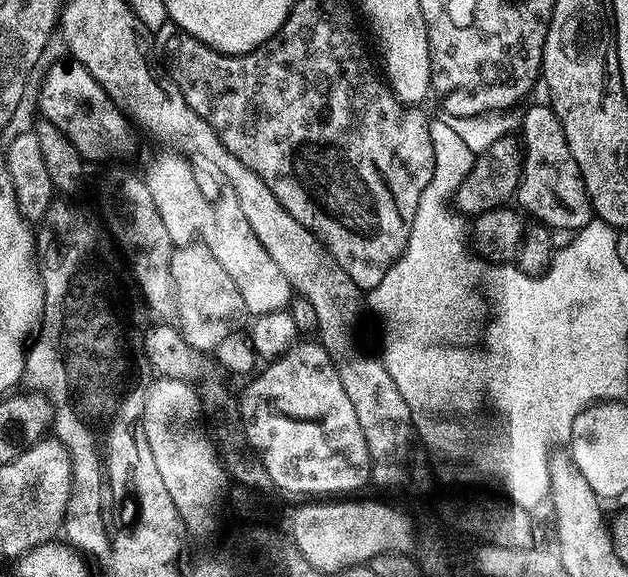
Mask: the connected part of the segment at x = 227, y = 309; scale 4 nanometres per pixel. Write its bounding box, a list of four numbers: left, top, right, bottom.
[172,242,247,354]

